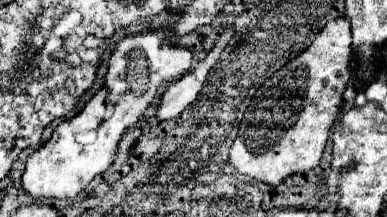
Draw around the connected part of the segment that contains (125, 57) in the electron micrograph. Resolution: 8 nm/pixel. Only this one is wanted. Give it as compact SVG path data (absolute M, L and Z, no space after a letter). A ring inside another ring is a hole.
M159 31L141 33L141 35L121 39L117 43L117 49L111 55L105 85L93 95L93 99L85 105L85 109L79 115L63 121L55 129L51 139L27 159L27 167L23 171L23 189L25 189L25 193L31 195L37 201L39 199L75 199L79 193L83 193L83 189L99 173L109 171L109 167L115 161L117 147L119 147L119 141L121 141L123 133L139 123L145 109L157 97L161 85L183 77L189 71L189 67L191 67L191 53L187 49L177 49L177 47L169 47L167 43L163 43L163 35Z

